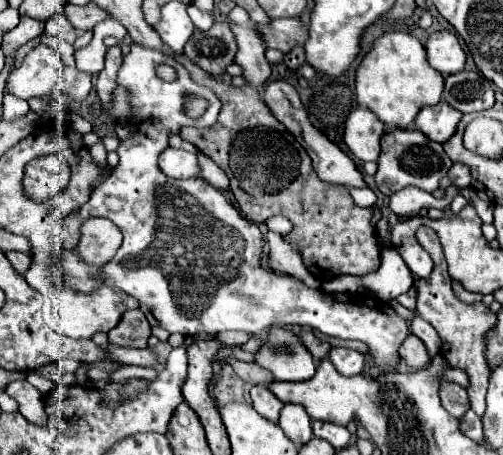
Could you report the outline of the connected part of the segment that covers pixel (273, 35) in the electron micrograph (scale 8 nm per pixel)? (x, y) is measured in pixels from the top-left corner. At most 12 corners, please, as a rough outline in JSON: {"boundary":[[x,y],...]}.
{"boundary":[[300,19],[256,25],[268,47],[290,53],[308,39]]}

